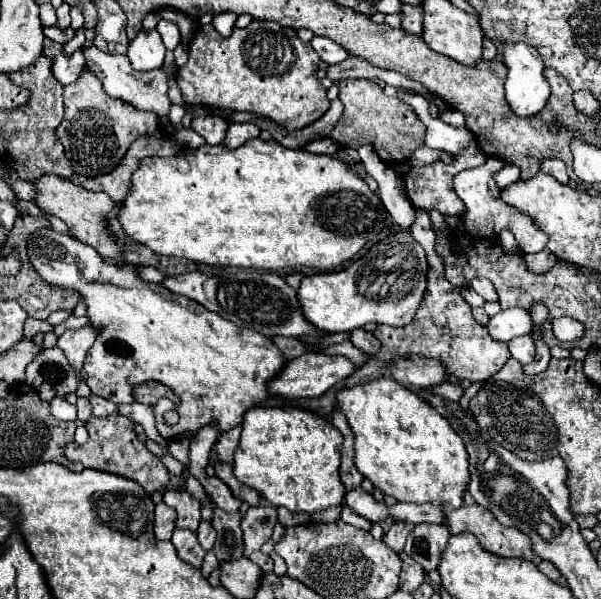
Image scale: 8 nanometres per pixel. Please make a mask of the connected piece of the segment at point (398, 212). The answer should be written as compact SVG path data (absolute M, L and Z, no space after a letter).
M359 147L357 149L361 163L365 171L379 183L379 197L389 211L391 219L399 227L409 227L413 223L413 207L405 195L403 187L403 177L399 177L391 167L387 167L371 147Z

